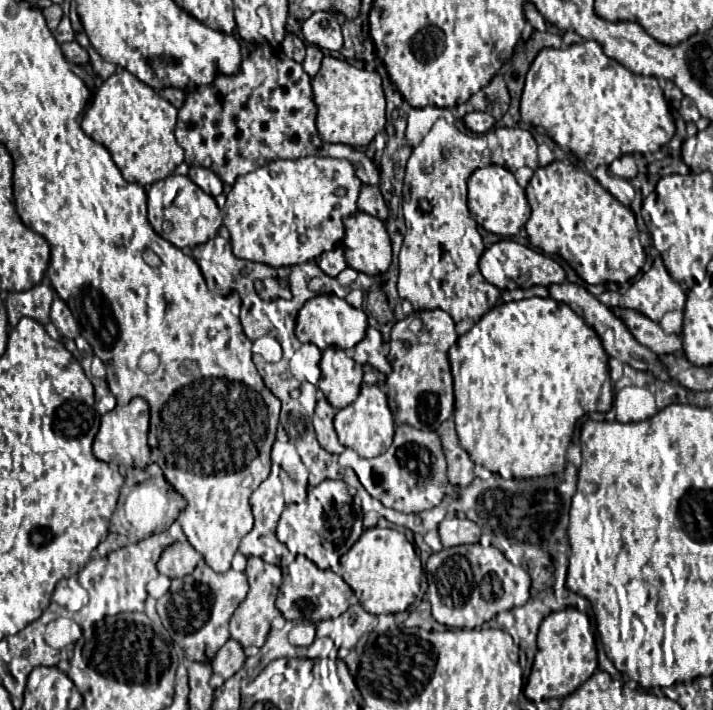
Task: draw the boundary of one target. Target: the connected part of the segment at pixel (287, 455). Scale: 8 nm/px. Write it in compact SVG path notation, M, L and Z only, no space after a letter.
M276 433L276 439L272 446L272 452L271 452L271 468L273 468L273 464L279 464L281 468L285 468L287 472L291 472L291 476L295 478L295 480L299 480L299 482L303 482L303 484L307 484L307 468L303 466L303 462L301 462L301 458L299 458L299 452L297 452L297 448L289 442L289 438L277 438Z

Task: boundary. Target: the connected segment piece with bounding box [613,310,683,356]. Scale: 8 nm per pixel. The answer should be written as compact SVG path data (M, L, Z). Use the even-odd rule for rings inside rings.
M613 310L613 312L625 322L625 326L637 338L637 342L647 346L655 354L665 356L665 354L681 354L683 352L681 338L675 334L665 334L657 322L645 318L643 314L637 314L635 310Z

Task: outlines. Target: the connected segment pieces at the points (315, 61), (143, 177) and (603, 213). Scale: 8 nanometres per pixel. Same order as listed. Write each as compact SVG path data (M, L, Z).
M307 46L307 58L303 62L303 70L315 78L315 74L319 72L321 68L321 60L323 60L323 52L317 48L317 46Z
M121 68L97 90L81 124L87 136L111 152L123 178L141 186L151 186L153 182L167 178L179 164L183 164L185 152L175 140L175 126L177 108L161 98L157 90Z
M555 160L549 166L535 170L525 192L527 192L529 206L533 210L525 224L529 242L547 254L559 254L563 260L567 260L573 266L573 270L587 284L605 284L605 282L625 284L633 280L637 272L643 268L645 250L639 240L639 230L637 230L633 212L625 208L617 198L613 198L591 174L579 170L573 164Z

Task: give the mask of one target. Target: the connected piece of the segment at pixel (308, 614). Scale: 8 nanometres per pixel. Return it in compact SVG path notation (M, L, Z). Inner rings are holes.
M301 554L287 568L287 580L289 580L289 590L287 590L287 586L281 588L279 598L277 598L277 608L287 620L319 622L319 620L327 620L327 618L337 618L339 614L343 614L349 608L353 590L345 584L345 580L331 570L317 568L311 560L307 560Z

